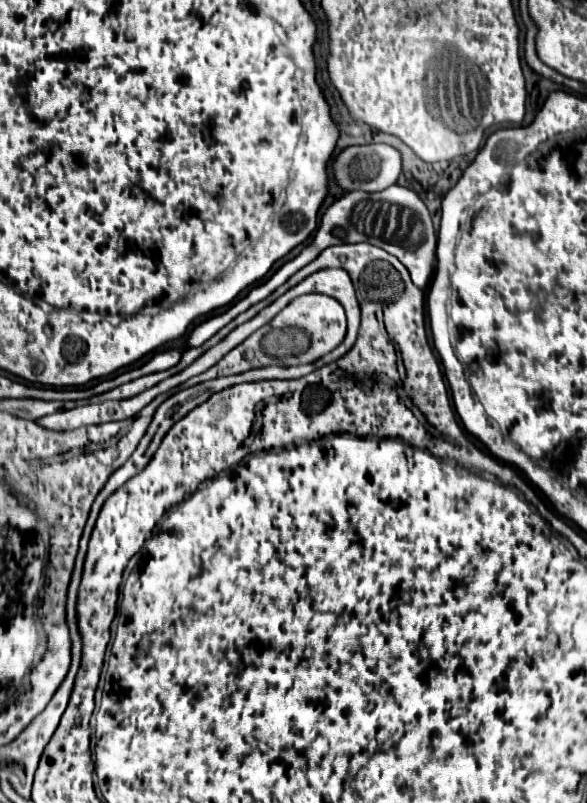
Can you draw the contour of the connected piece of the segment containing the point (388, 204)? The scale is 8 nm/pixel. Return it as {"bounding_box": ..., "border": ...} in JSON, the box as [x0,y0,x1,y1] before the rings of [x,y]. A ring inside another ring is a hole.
{"bounding_box":[188,185,436,347],"border":[[[392,185],[392,187],[388,187],[384,191],[378,191],[378,193],[352,191],[352,193],[346,193],[344,197],[340,197],[338,201],[334,201],[324,211],[314,239],[292,261],[284,263],[266,283],[256,285],[246,297],[242,297],[226,313],[214,315],[214,317],[202,321],[200,325],[196,325],[194,331],[190,333],[190,343],[188,345],[190,347],[200,347],[202,343],[206,343],[224,325],[228,325],[236,315],[240,315],[242,311],[246,311],[254,303],[266,299],[276,287],[286,283],[296,271],[300,271],[302,267],[312,263],[318,257],[318,253],[322,253],[326,247],[340,245],[340,243],[360,243],[360,241],[382,247],[384,251],[398,257],[404,263],[404,267],[410,271],[412,283],[420,289],[428,287],[432,271],[434,271],[434,255],[430,251],[436,251],[436,233],[434,233],[434,227],[432,227],[430,213],[428,213],[426,205],[422,203],[422,199],[412,189],[406,189],[406,187],[400,187],[400,185]]]}

